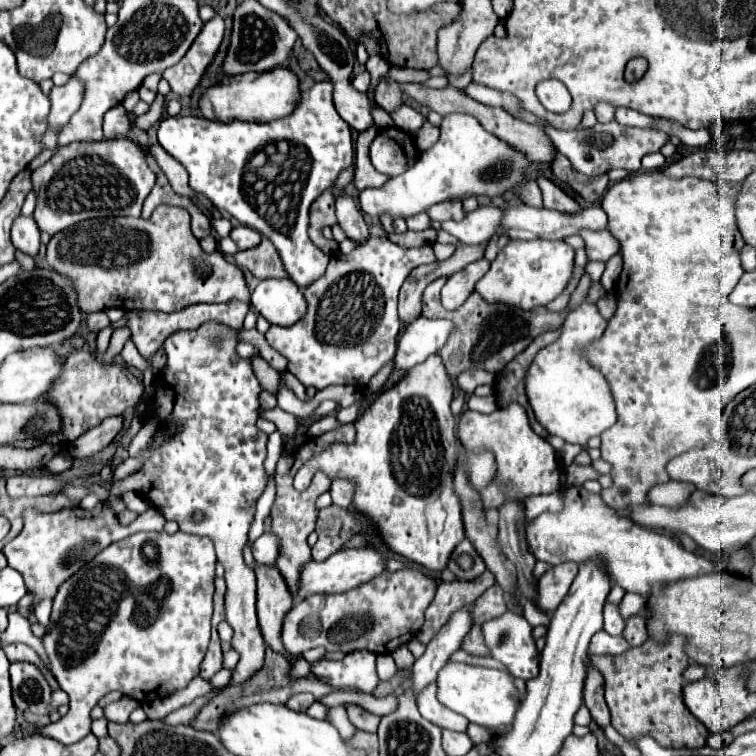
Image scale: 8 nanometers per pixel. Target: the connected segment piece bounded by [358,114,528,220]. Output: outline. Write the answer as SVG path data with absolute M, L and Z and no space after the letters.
M448 114L442 120L440 132L440 140L426 150L412 168L400 176L388 178L380 188L366 188L360 192L358 202L366 216L380 220L382 214L390 214L392 218L406 220L444 200L460 200L472 194L490 198L504 194L528 178L528 160L496 136L488 134L476 118Z

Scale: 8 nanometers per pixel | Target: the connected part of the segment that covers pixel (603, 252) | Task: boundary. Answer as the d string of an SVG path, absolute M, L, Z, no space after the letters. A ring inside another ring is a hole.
M582 232L580 236L586 242L586 254L590 260L608 262L620 248L620 242L608 232Z

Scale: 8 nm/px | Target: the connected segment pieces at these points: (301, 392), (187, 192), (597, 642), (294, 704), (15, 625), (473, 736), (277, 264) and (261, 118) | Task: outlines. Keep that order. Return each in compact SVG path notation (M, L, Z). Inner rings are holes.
M288 370L282 372L282 382L284 382L300 400L306 400L306 390L304 390L304 386L302 386L292 374L288 374Z
M158 144L150 146L150 150L152 150L158 166L164 170L164 174L166 174L168 182L172 184L172 188L174 188L178 194L182 194L182 196L188 196L188 198L196 196L196 192L188 186L188 172L184 170L184 166L180 166L180 162L176 162L174 158L170 158L170 156L166 154L166 150L164 150L162 146L158 146Z
M598 632L592 638L592 642L590 642L590 654L610 654L610 656L616 656L616 654L622 654L626 650L628 650L628 642L622 636L612 638L606 632Z
M302 692L302 694L294 694L294 696L286 702L286 706L292 708L292 710L296 710L296 712L304 712L314 700L316 700L316 698L312 698L312 694Z
M10 612L8 618L10 618L10 624L8 624L8 628L2 632L2 644L8 644L8 642L24 642L24 644L28 644L30 648L36 650L36 654L40 654L40 660L44 662L46 670L50 670L50 666L48 666L48 656L44 656L44 646L42 646L40 638L36 638L36 636L32 634L28 620L26 620L24 616L20 616L18 612Z
M470 724L468 730L466 730L466 734L470 736L470 740L474 744L482 744L482 742L490 742L492 740L492 736L482 726L478 726L478 724Z
M262 238L260 246L242 250L234 256L236 264L250 270L256 278L288 278L288 272L284 270L284 264L280 262L278 250L268 242L268 238Z
M274 68L268 72L246 72L242 76L224 76L218 84L206 88L200 96L200 116L216 122L268 122L288 116L300 100L298 78L288 68Z

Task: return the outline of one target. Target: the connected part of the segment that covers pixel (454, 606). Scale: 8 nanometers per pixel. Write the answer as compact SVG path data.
M488 570L476 580L469 582L442 582L436 590L434 600L426 610L424 626L420 628L420 634L416 634L416 638L422 644L428 644L436 636L436 632L444 626L444 622L448 622L450 614L454 614L466 604L472 604L492 584L494 576Z

